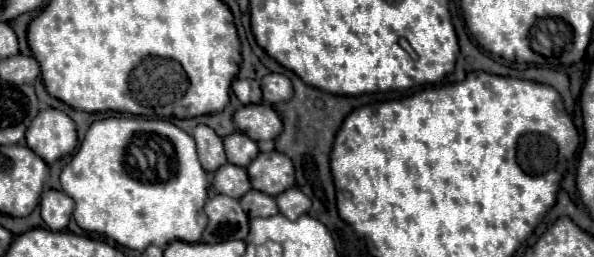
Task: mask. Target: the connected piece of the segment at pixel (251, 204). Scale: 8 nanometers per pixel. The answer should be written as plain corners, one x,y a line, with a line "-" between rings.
248,191
248,195
244,195
240,199
242,203
242,209
248,213
250,219
254,217
270,217
270,215
276,215
278,213
278,207
274,203
272,197
260,193
260,191

